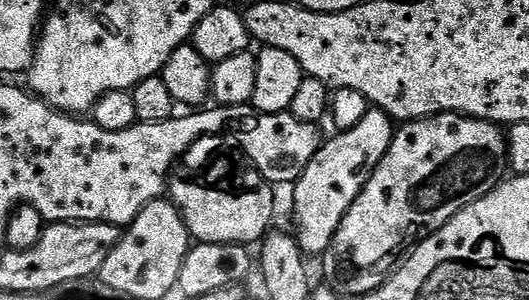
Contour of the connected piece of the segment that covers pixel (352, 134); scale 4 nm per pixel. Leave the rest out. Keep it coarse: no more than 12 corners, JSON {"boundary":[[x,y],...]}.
{"boundary":[[381,108],[325,139],[296,179],[294,221],[309,257],[332,239],[382,162]]}

